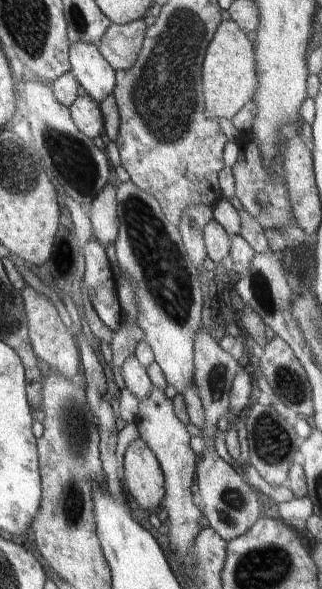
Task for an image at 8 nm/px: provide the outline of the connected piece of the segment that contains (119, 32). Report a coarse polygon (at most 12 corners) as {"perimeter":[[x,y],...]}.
{"perimeter":[[143,20],[112,24],[96,45],[114,71],[138,57]]}

